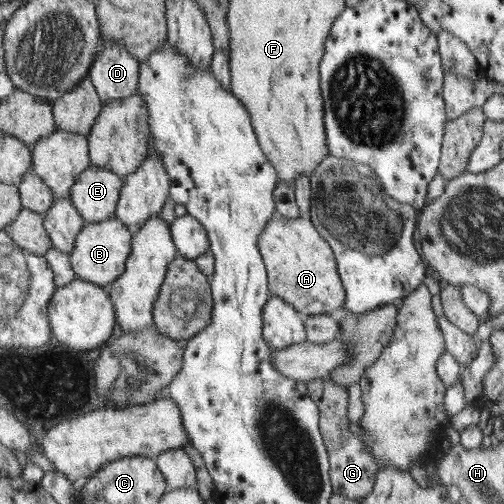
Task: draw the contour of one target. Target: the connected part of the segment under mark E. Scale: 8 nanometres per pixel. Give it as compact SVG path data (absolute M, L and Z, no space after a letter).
M92 165L79 175L77 183L71 187L71 196L69 197L86 222L96 223L115 216L123 187L124 178L117 173Z

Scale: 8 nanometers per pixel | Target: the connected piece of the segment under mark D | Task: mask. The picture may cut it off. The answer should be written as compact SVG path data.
M104 41L87 78L93 81L103 103L138 92L140 60L119 41Z

